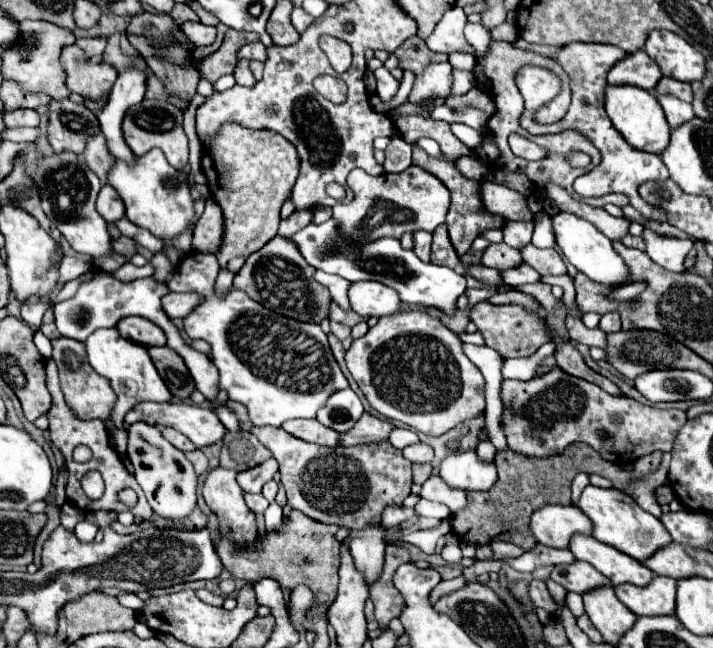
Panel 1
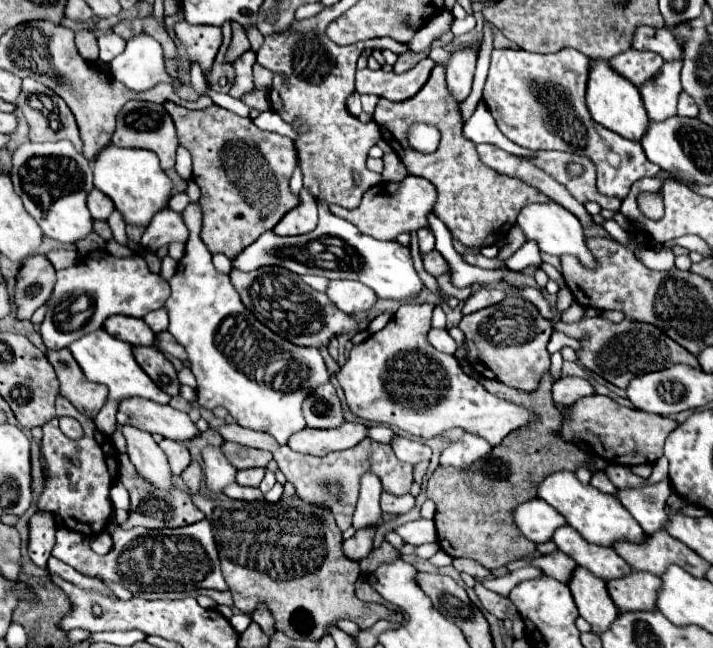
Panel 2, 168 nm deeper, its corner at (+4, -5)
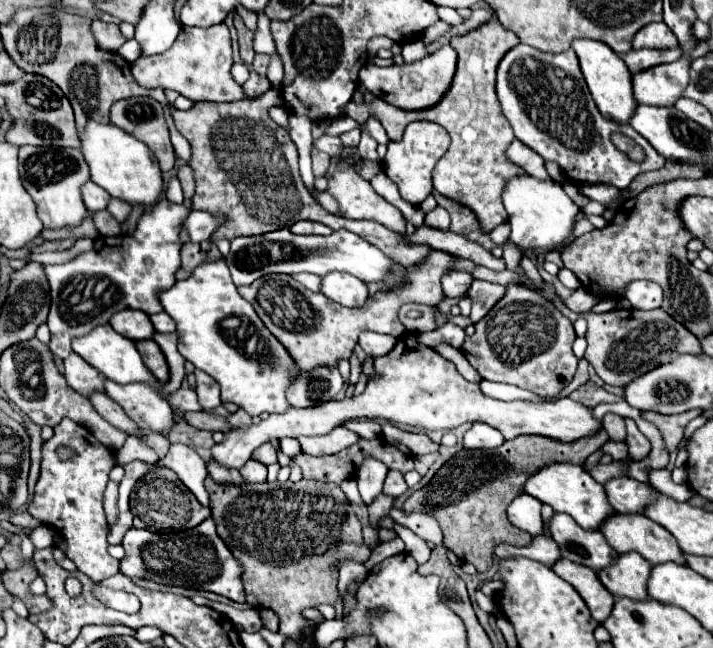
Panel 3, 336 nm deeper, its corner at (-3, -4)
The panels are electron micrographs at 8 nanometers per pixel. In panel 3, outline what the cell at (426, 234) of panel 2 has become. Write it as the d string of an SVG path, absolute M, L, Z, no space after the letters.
M436 206L432 212L426 214L426 224L432 228L438 228L438 230L448 230L450 216L442 206Z

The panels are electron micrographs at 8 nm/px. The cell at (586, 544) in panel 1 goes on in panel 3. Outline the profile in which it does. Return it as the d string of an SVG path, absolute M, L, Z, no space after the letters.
M554 514L548 522L548 530L552 540L558 544L562 558L568 558L576 564L602 570L618 558L616 550L610 548L600 530L588 532L580 528L568 514Z

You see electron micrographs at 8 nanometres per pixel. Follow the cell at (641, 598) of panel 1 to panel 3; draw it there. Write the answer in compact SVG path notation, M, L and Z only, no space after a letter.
M624 552L620 554L620 560L616 560L616 564L602 568L598 572L598 578L616 598L626 596L632 600L646 600L646 582L650 568L652 566L642 556L636 556L636 552Z

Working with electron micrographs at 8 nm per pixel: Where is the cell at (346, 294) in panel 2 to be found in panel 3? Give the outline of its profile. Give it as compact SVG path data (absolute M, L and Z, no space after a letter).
M328 272L322 276L320 292L328 296L332 302L342 306L362 306L368 298L368 288L356 276L346 272Z

